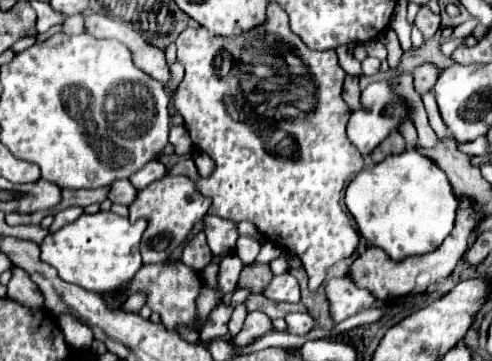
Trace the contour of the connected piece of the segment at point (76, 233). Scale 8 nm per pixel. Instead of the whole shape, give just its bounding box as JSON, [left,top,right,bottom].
[40,210,146,294]

